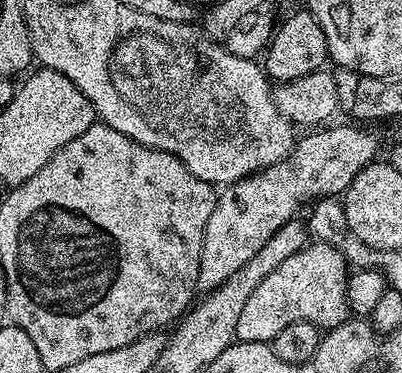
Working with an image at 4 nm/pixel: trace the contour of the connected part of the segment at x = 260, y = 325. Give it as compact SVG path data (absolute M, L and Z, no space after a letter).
M320 243L306 244L295 255L291 255L291 259L287 259L284 263L279 263L279 267L275 267L275 271L271 271L271 275L267 275L267 279L263 279L263 283L259 283L259 287L255 287L255 291L251 291L251 299L247 299L247 307L243 307L243 315L239 315L239 327L237 328L236 340L238 341L263 341L272 342L275 335L279 335L279 331L283 331L283 327L287 327L287 323L299 323L306 321L307 323L315 323L317 328L322 331L328 331L339 327L343 322L350 320L349 304L347 303L347 281L351 272L350 266L345 264L343 255L335 247L323 245Z

